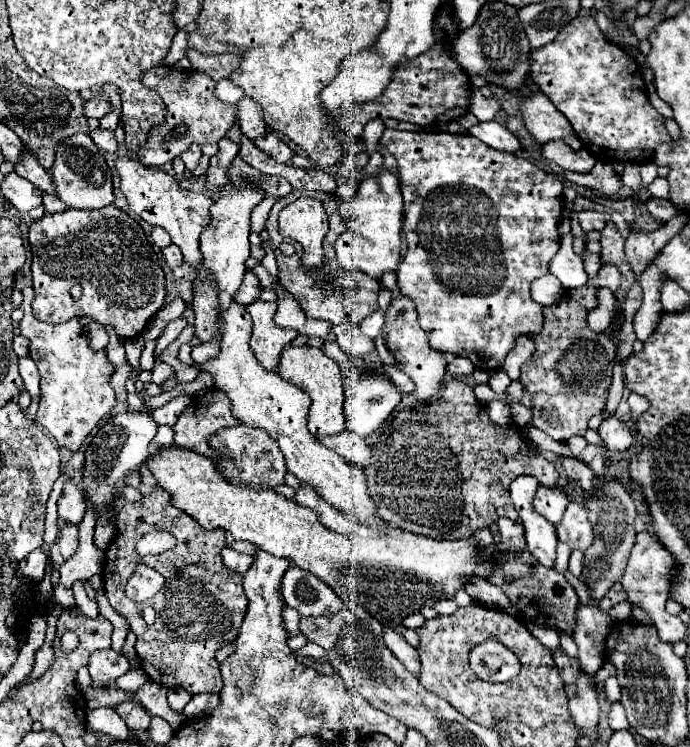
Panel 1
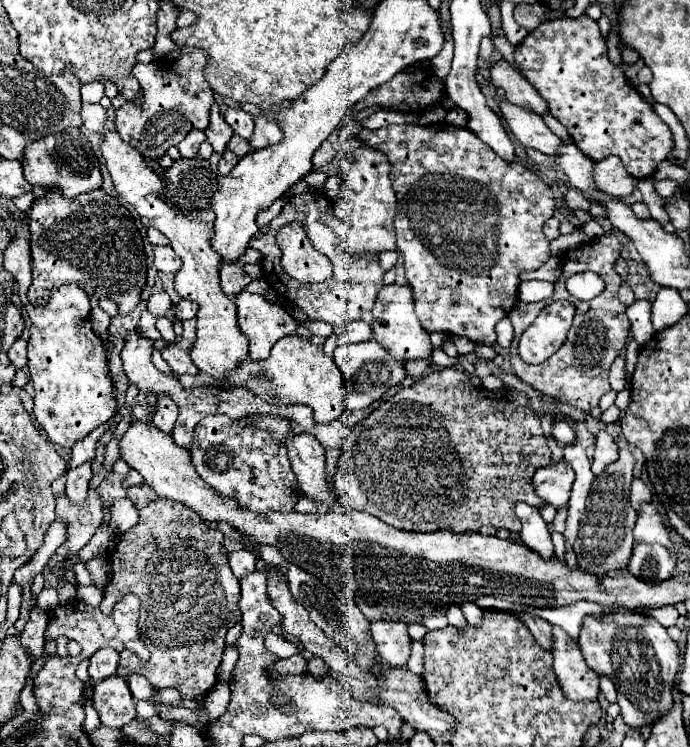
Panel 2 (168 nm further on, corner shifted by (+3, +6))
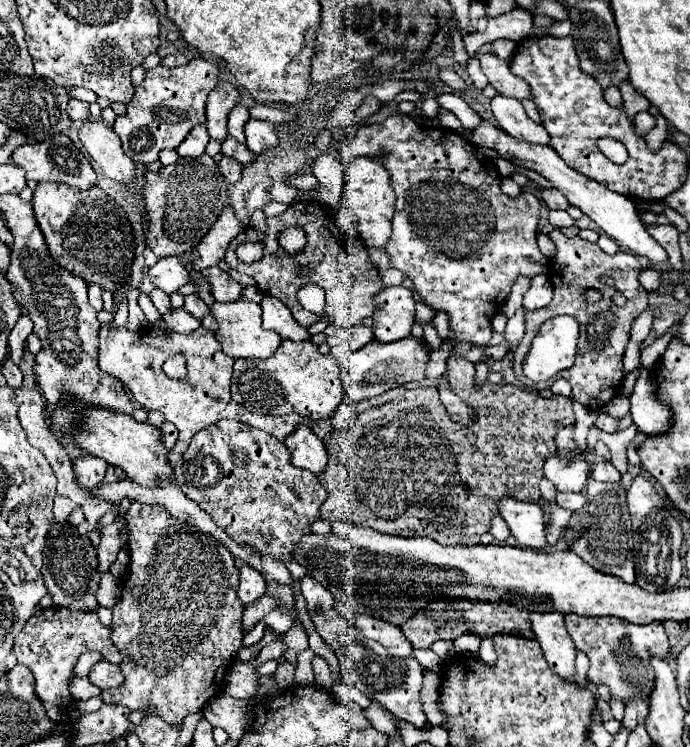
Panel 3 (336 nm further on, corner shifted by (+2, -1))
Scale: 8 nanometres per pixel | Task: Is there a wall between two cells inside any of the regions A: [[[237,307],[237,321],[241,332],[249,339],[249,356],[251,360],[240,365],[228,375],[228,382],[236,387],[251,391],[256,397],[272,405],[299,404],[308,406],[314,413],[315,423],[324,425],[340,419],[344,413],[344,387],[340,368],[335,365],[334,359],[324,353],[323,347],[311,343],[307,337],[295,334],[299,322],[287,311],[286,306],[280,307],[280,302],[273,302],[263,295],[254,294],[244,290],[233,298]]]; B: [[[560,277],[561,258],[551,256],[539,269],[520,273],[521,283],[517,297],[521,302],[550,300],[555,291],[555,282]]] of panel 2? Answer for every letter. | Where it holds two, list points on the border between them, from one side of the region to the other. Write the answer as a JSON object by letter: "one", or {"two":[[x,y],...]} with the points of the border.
{"A":{"two":[[294,334],[286,334],[281,338],[265,358],[251,360]]},"B":{"two":[[521,281],[535,278],[550,280],[554,283]]}}

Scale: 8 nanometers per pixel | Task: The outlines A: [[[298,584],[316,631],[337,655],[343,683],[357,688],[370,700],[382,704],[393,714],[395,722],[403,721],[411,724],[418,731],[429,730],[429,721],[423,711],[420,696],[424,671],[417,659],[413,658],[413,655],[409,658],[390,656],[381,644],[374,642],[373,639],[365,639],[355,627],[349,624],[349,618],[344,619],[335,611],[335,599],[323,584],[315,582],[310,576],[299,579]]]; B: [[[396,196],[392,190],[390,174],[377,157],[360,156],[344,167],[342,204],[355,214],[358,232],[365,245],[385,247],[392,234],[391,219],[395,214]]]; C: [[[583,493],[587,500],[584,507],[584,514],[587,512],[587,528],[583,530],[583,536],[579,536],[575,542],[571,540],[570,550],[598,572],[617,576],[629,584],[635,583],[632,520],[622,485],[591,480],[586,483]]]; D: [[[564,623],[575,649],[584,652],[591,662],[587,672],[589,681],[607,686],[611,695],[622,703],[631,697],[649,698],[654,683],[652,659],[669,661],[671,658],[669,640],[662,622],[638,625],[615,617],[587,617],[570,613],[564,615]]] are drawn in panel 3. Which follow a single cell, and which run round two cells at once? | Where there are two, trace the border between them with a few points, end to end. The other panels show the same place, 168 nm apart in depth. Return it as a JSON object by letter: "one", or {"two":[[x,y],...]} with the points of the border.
{"A":"one","B":"one","C":"one","D":"one"}

